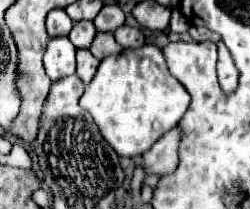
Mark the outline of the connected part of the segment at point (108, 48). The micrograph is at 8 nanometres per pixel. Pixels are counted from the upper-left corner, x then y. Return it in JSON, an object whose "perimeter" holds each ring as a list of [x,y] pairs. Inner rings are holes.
{"perimeter":[[[99,32],[91,44],[91,54],[97,58],[97,60],[103,60],[105,56],[109,54],[119,54],[123,48],[117,44],[117,40],[113,38],[113,34],[103,34]]]}

